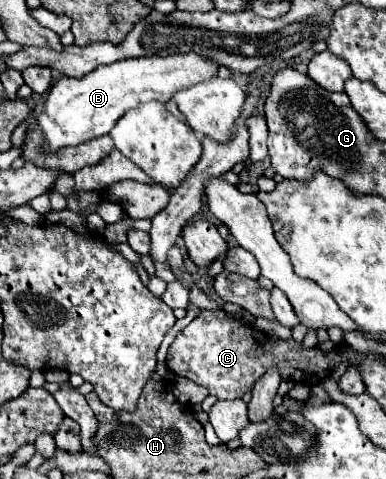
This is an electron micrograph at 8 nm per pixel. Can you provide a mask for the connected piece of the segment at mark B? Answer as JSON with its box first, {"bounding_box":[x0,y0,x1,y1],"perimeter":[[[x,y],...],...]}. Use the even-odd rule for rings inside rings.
{"bounding_box":[37,53,219,151],"perimeter":[[[187,53],[167,57],[123,59],[119,63],[97,67],[81,79],[61,77],[57,83],[53,83],[45,101],[45,111],[39,115],[37,123],[43,127],[45,143],[51,147],[51,151],[69,145],[75,147],[95,137],[107,135],[117,123],[117,119],[129,109],[133,109],[137,103],[167,103],[173,93],[217,77],[217,69],[219,65],[215,61],[203,55]]]}

